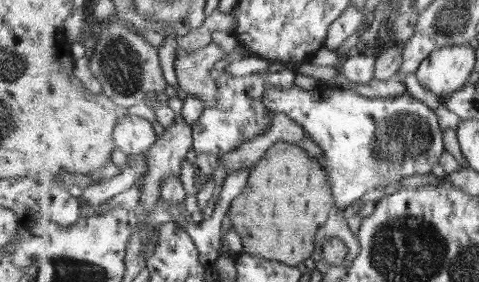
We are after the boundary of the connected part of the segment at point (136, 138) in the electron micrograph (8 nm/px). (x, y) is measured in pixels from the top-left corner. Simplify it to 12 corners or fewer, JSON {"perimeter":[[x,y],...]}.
{"perimeter":[[124,114],[113,134],[128,156],[151,152],[160,138],[142,116]]}

